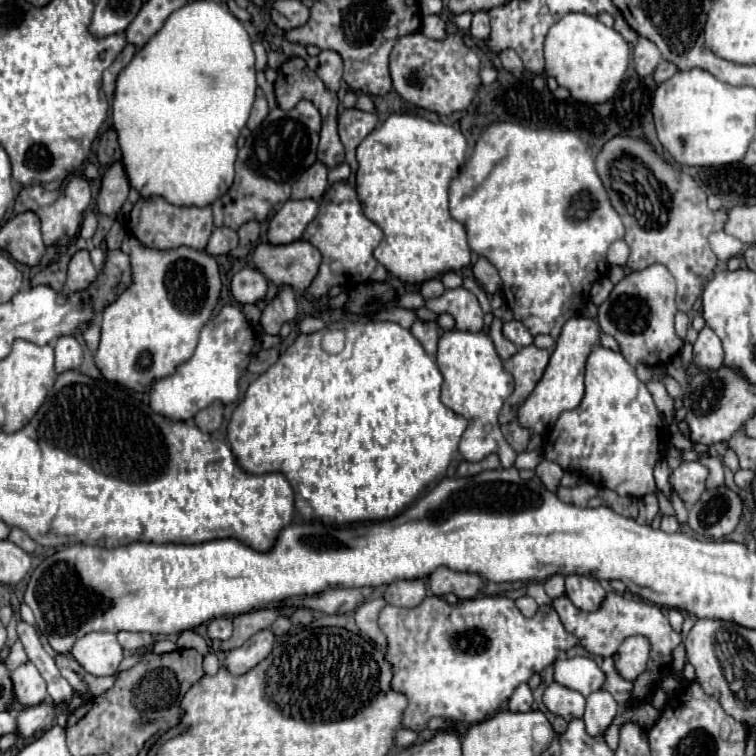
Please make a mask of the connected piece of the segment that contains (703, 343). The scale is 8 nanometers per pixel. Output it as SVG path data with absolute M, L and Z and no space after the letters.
M709 327L699 333L699 339L693 345L693 361L697 367L707 369L719 369L723 365L721 341Z

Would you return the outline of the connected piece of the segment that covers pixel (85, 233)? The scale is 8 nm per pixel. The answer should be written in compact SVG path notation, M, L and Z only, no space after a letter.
M87 213L85 215L85 221L83 221L83 225L81 225L81 237L83 239L91 239L93 237L93 233L95 233L95 229L97 229L97 215L95 213Z

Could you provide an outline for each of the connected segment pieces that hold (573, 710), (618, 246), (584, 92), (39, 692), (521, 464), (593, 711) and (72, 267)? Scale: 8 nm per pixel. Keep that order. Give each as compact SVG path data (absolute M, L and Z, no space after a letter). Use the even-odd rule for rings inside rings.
M551 683L547 689L545 689L545 695L543 695L543 703L545 707L553 713L553 715L559 715L563 717L567 723L571 719L577 719L581 717L583 709L585 709L585 697L577 691L571 691L571 689L565 689L557 683Z
M615 241L609 247L609 253L607 253L609 265L621 265L623 267L627 263L627 257L629 257L629 247L625 245L625 241Z
M567 13L545 37L545 73L567 87L577 101L601 103L613 97L629 65L629 45L611 27L605 27L593 15Z
M25 663L25 665L17 667L11 673L11 679L13 679L15 699L23 707L33 707L33 705L39 705L41 701L45 701L45 697L47 697L45 681L33 663Z
M523 451L517 455L517 461L515 461L515 467L517 469L535 469L539 463L543 461L543 455L541 451Z
M595 691L587 697L587 709L583 715L589 735L603 735L609 723L617 715L617 701L607 691Z
M77 251L69 263L67 271L67 291L77 293L85 291L89 285L93 285L97 279L97 269L93 267L89 259L89 251Z

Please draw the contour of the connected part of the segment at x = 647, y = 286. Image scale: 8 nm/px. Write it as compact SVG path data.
M651 265L643 271L633 271L621 279L609 299L599 307L599 327L603 333L611 335L629 365L639 363L649 367L665 367L683 347L683 339L675 333L673 317L675 307L675 279L663 265Z

